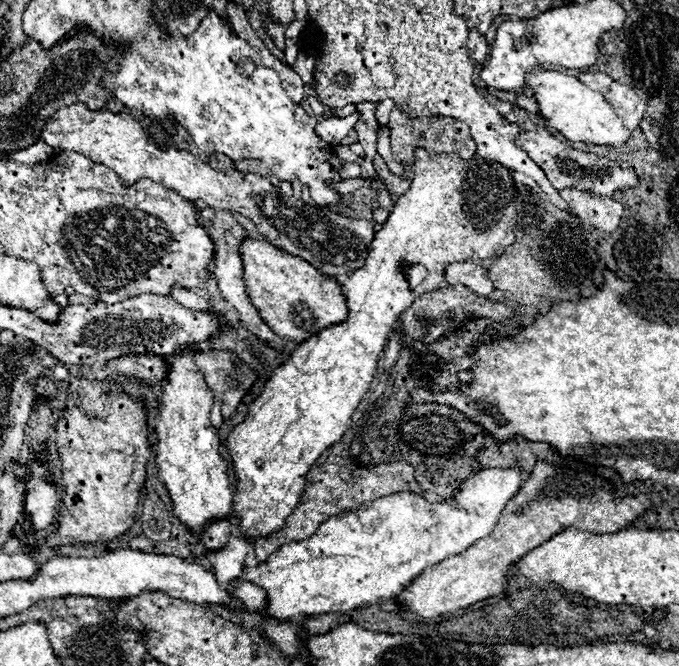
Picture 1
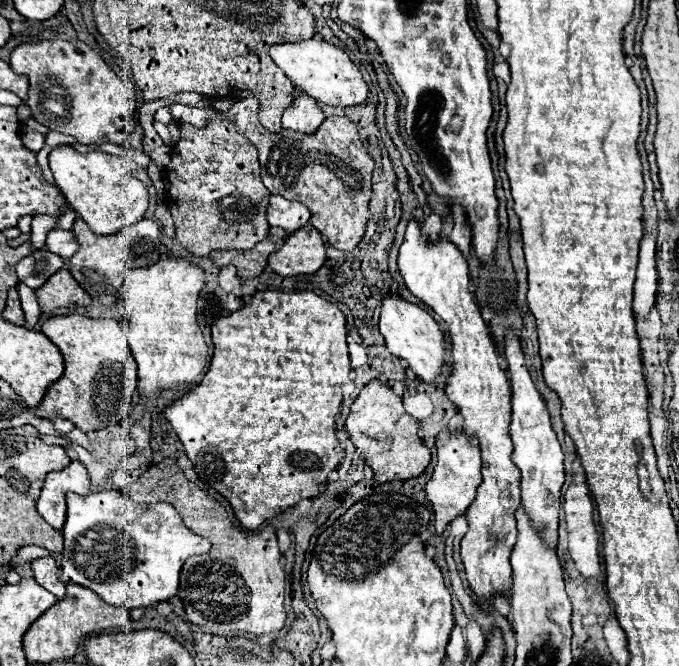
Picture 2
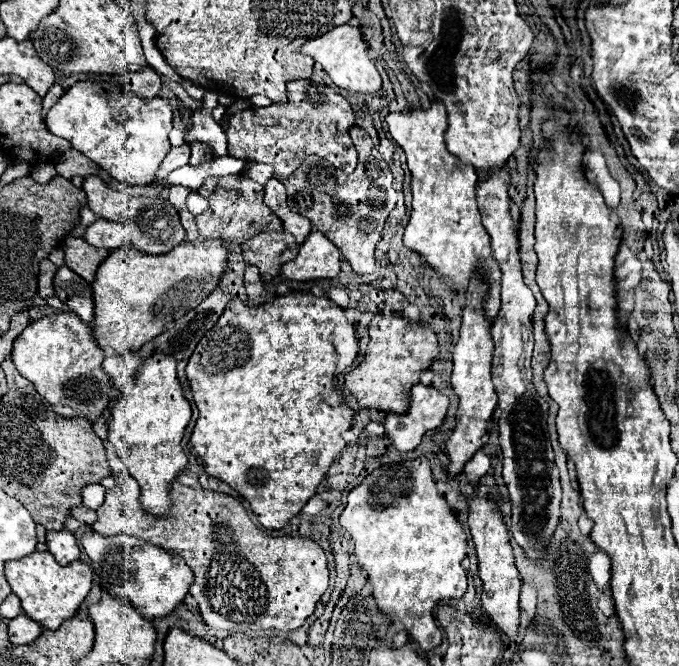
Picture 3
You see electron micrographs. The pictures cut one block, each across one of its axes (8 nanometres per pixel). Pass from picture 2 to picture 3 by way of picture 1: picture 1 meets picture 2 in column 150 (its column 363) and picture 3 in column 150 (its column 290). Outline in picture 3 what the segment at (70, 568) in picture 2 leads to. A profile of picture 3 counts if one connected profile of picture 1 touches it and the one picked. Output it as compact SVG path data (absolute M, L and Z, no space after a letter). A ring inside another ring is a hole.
M84 532L80 538L84 552L90 558L92 580L108 594L132 604L144 618L164 618L168 616L188 594L192 584L192 570L176 554L162 550L156 544L138 540L128 534L102 536L98 532Z

